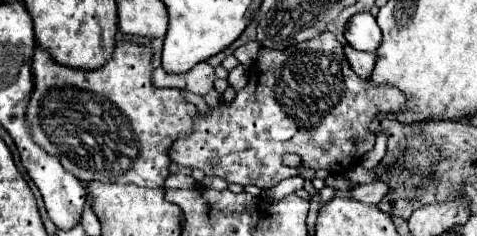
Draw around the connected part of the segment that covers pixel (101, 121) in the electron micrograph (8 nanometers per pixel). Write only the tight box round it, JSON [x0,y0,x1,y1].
[27,42,197,188]

